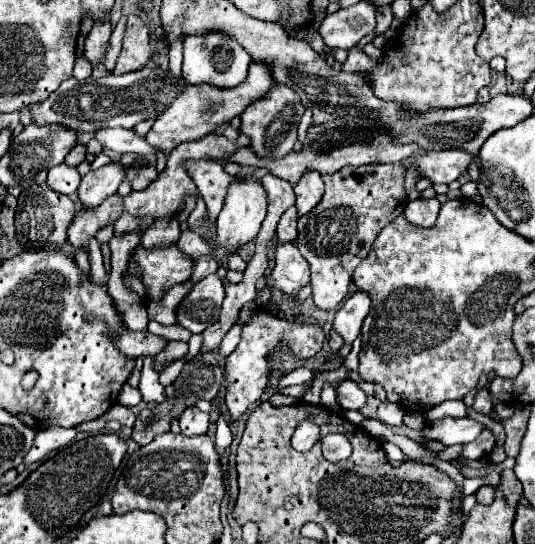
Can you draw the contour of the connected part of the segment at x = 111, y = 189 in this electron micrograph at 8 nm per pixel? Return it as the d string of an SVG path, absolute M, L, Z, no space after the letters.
M110 162L100 170L90 170L78 188L78 198L84 208L94 208L108 196L116 194L120 182L124 180L124 168L118 162Z

